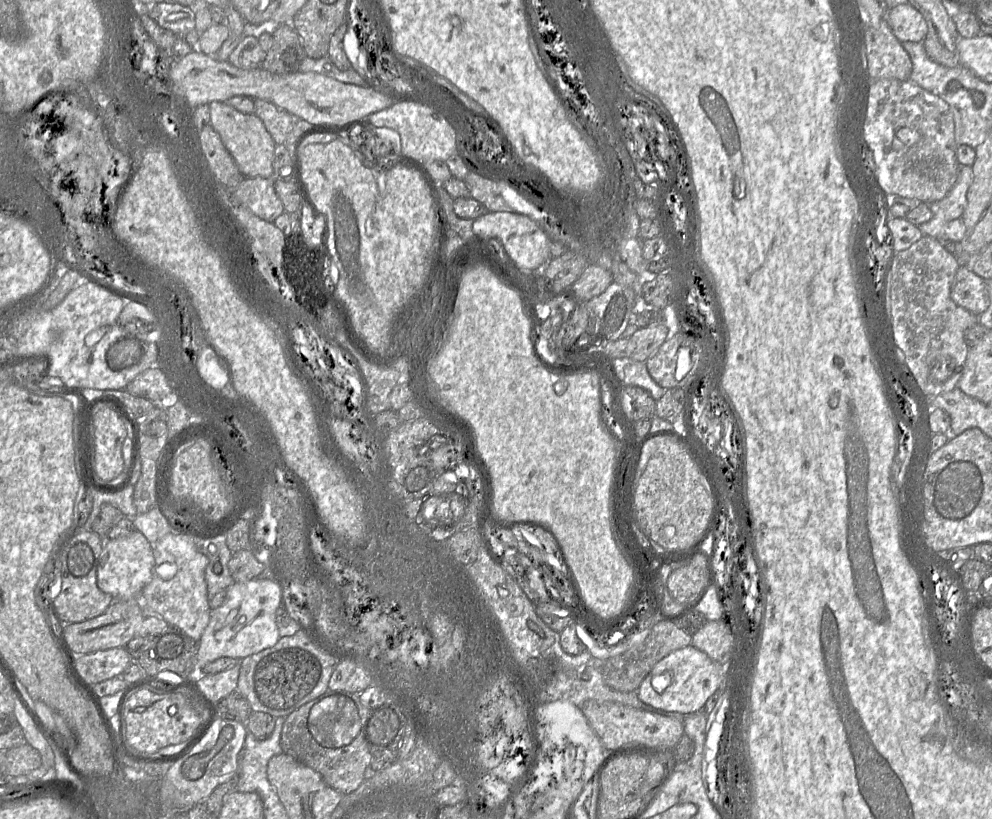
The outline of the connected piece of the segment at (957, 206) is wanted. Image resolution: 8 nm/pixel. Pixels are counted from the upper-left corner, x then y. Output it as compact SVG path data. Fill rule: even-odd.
M960 166L958 179L951 191L942 200L929 204L933 216L919 227L923 236L936 239L944 238L944 227L952 220L961 218L966 204L967 191L973 181L973 171L970 166Z

